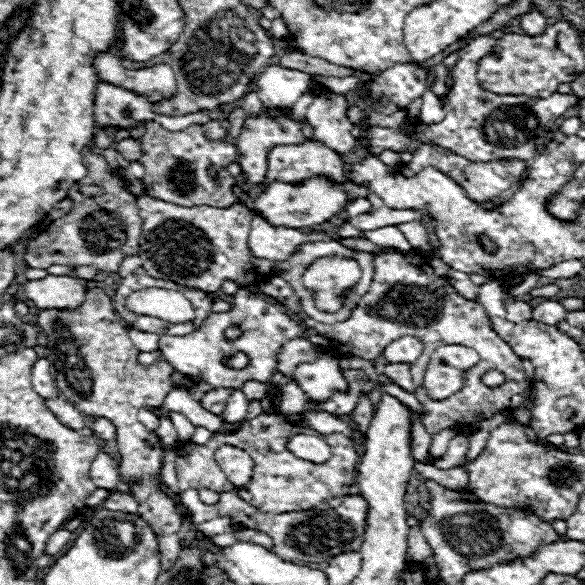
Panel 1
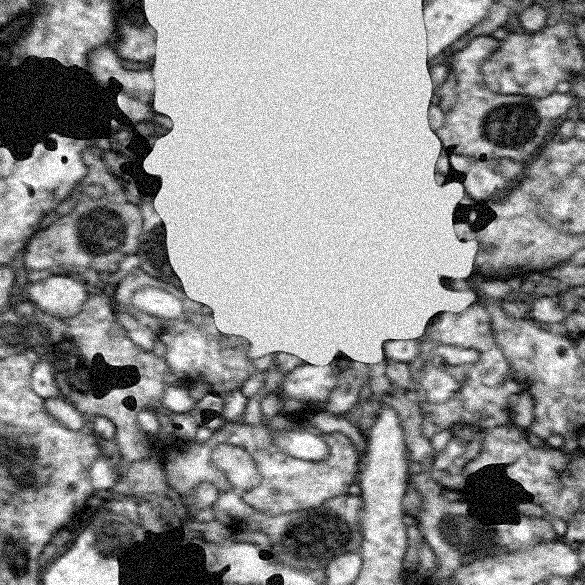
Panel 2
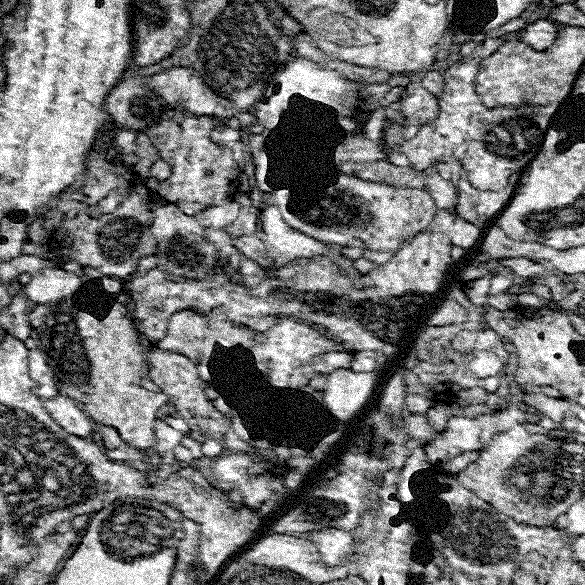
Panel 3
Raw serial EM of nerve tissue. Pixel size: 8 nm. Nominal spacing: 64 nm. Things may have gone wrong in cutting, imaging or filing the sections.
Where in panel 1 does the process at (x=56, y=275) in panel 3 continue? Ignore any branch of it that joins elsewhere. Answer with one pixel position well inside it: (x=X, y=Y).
(x=51, y=292)

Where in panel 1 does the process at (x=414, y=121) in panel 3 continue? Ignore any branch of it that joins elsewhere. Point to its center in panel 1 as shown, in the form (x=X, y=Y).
(x=392, y=91)

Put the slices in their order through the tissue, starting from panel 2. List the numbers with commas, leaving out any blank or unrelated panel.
2, 1, 3

